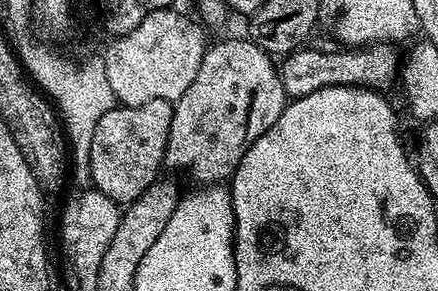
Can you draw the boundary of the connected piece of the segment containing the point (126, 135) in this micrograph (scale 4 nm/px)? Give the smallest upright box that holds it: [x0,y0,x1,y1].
[89,99,173,204]

